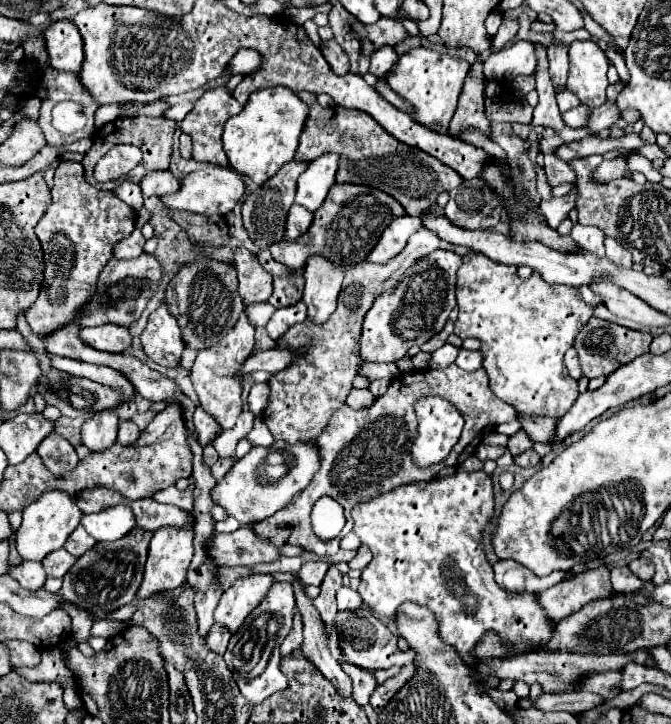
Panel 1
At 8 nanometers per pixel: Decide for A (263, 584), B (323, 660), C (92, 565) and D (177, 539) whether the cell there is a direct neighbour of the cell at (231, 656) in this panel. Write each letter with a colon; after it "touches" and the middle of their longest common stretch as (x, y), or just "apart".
A: touches (255, 607)
B: touches (294, 596)
C: apart
D: apart

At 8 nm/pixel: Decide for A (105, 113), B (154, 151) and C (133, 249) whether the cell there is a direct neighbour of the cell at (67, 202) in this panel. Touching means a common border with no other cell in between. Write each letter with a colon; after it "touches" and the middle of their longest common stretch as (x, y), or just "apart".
A: apart
B: touches (90, 182)
C: touches (121, 241)

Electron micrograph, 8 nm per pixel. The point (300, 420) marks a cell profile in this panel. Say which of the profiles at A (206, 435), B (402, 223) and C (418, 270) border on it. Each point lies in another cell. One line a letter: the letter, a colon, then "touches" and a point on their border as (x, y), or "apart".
A: apart
B: touches (397, 253)
C: touches (379, 295)

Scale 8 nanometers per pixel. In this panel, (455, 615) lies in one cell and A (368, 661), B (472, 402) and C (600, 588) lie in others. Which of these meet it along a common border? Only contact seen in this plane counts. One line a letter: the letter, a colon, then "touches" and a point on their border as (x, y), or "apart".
A: touches (372, 611)
B: touches (391, 490)
C: touches (543, 610)

